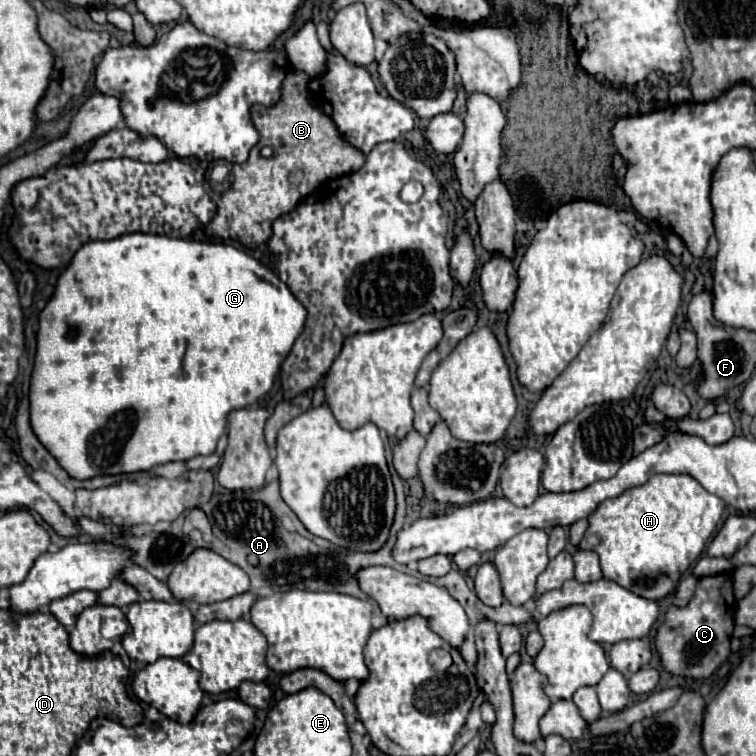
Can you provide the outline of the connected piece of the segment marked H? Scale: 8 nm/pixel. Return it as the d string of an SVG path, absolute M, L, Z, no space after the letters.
M656 474L646 484L624 490L616 498L608 498L596 506L596 510L588 516L588 530L578 548L592 550L600 556L600 568L604 578L614 580L622 588L630 590L636 596L646 600L662 602L668 594L672 594L682 578L682 574L696 564L700 558L708 538L716 530L722 514L726 510L726 502L716 494L710 494L688 474Z

